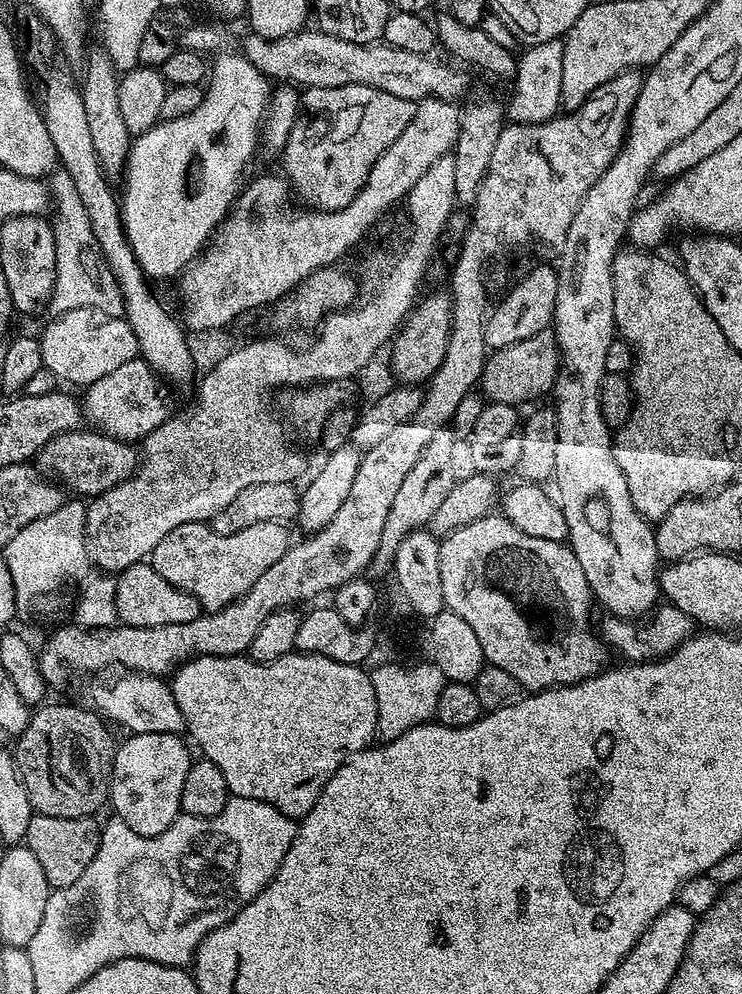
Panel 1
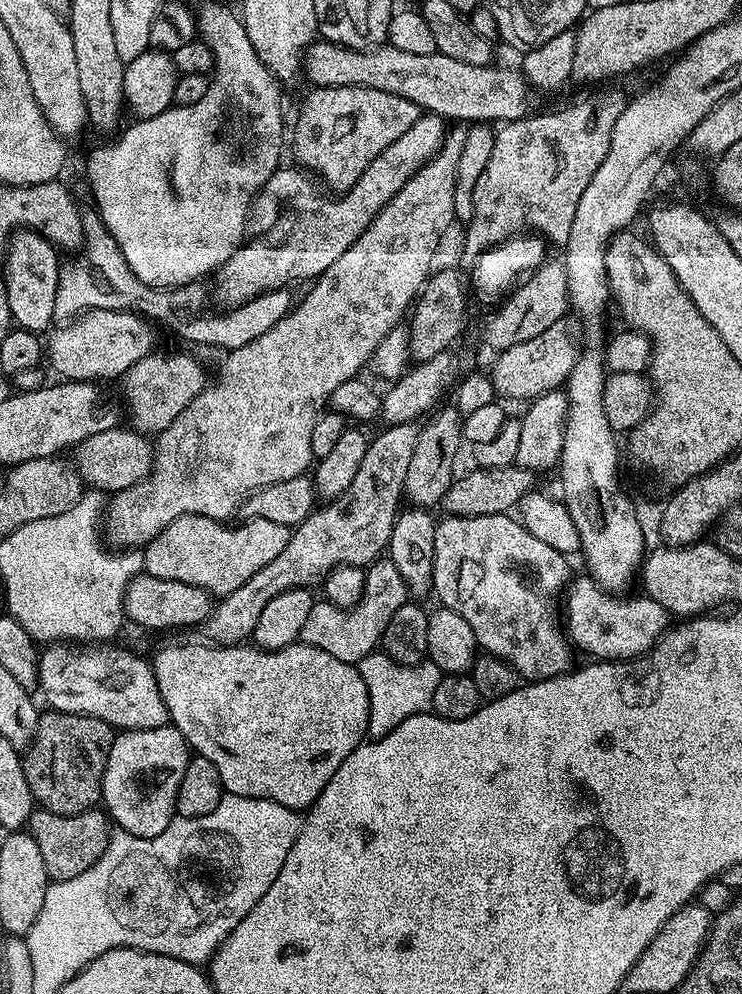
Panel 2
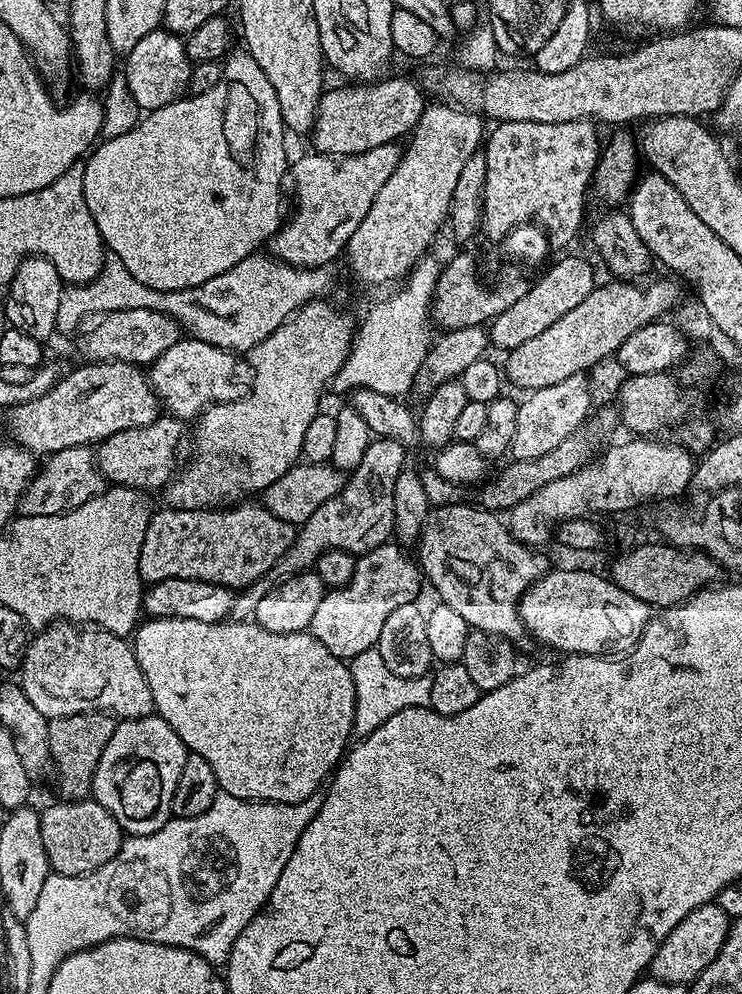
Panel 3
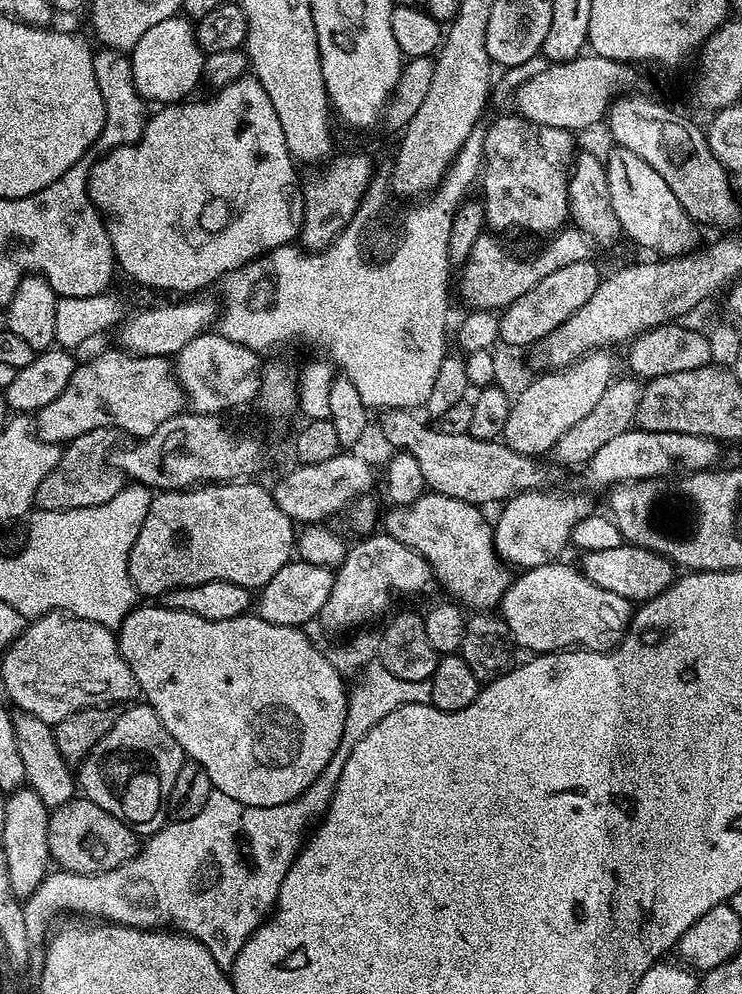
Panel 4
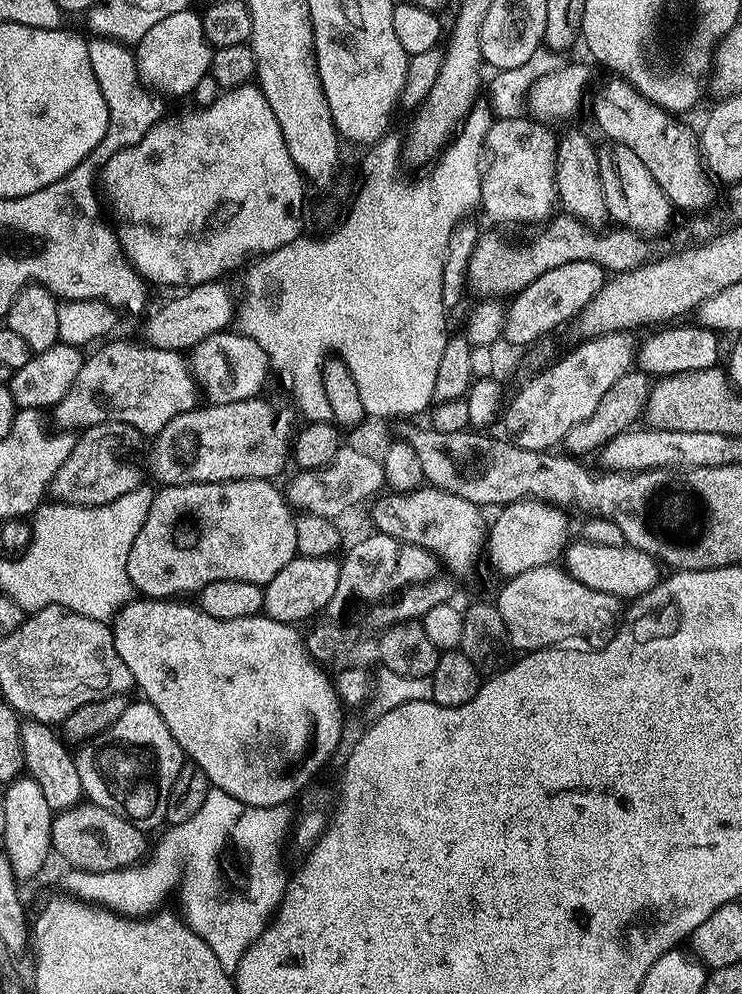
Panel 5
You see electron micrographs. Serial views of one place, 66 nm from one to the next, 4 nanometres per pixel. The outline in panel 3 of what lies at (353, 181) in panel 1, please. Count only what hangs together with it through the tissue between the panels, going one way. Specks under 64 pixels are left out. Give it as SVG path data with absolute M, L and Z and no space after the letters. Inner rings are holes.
M398 76L394 80L381 79L365 86L348 86L352 88L329 87L320 98L320 111L316 113L316 121L310 131L311 147L325 156L358 156L374 146L391 144L399 141L399 136L407 137L422 118L426 107L426 93L419 83Z

